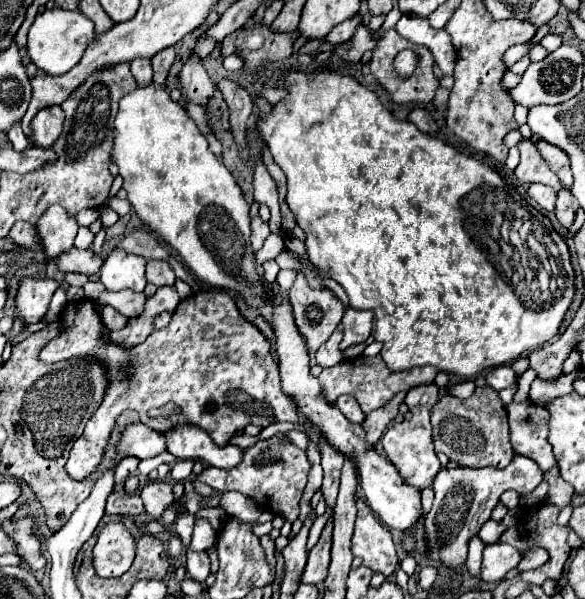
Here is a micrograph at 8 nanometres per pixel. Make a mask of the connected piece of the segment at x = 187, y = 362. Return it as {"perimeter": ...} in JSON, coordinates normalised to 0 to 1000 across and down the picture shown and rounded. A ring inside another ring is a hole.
{"perimeter":[[[344,484],[330,494],[323,494],[320,501],[309,501],[303,518],[296,521],[289,544],[262,554],[248,571],[234,574],[231,581],[203,581],[197,571],[190,571],[186,551],[173,538],[162,504],[152,497],[118,504],[101,531],[108,541],[108,554],[94,568],[77,574],[77,581],[67,588],[67,601],[77,608],[94,608],[104,601],[149,594],[149,598],[162,598],[162,604],[169,604],[183,621],[183,654],[179,654],[176,674],[162,684],[162,691],[156,694],[156,701],[145,711],[145,721],[125,741],[118,768],[111,775],[115,791],[128,801],[149,801],[166,785],[166,778],[173,775],[173,765],[179,758],[183,738],[190,731],[190,721],[197,715],[197,701],[214,684],[238,688],[241,705],[275,725],[289,721],[306,705],[340,711],[374,745],[388,745],[391,731],[422,708],[453,715],[470,705],[501,705],[501,708],[515,705],[515,688],[511,688],[504,668],[480,651],[477,608],[463,594],[460,568],[409,524],[398,497],[378,484]],[[289,668],[309,678],[309,691],[289,694],[289,698],[258,691],[258,684],[279,678],[279,671],[289,671]]]}

